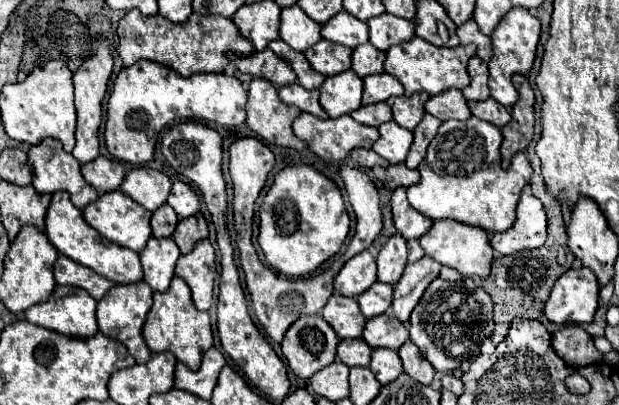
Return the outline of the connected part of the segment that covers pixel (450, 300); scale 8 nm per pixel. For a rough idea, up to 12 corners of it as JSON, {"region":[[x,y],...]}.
{"region":[[435,278],[409,320],[437,372],[477,358],[493,334],[483,288]]}

